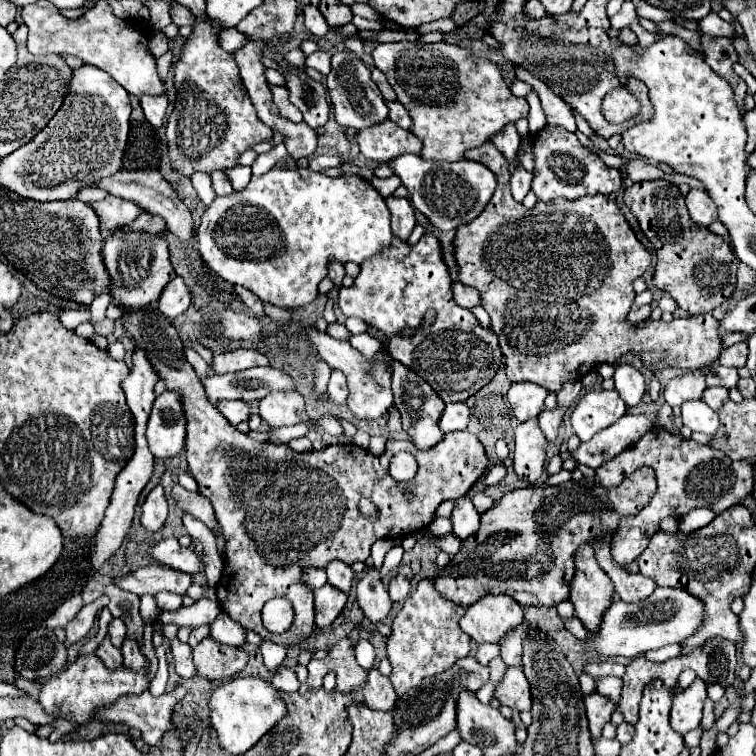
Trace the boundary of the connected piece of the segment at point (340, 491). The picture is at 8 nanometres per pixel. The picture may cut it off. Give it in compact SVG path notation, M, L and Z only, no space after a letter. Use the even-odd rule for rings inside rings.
M155 307L129 309L125 315L125 329L131 335L133 343L145 351L155 373L161 381L165 381L169 391L177 391L181 397L181 405L187 417L187 439L185 439L185 455L189 463L189 473L197 481L199 493L205 495L215 509L215 519L219 533L225 537L225 567L221 579L215 587L221 609L233 617L237 623L245 625L251 631L257 631L263 639L269 639L277 645L299 645L303 643L315 629L315 610L313 591L305 586L303 571L307 567L325 567L329 561L339 559L349 565L355 561L365 561L371 553L371 545L377 539L403 539L413 531L427 527L435 519L435 509L445 499L457 499L469 493L475 481L483 475L487 467L487 455L481 441L469 431L455 431L445 435L433 449L413 449L411 441L395 441L389 439L385 453L375 457L369 451L347 443L347 445L329 445L321 451L305 451L297 453L287 445L275 443L259 443L249 435L237 431L225 417L209 403L205 397L205 389L201 379L195 375L193 367L185 359L183 341L177 335L177 329L171 321L159 313ZM399 451L409 451L419 461L419 471L409 483L395 481L389 475L391 455ZM367 497L377 507L377 517L363 517L359 511L359 501ZM273 597L285 597L293 603L295 621L291 629L283 635L269 633L261 625L261 609Z

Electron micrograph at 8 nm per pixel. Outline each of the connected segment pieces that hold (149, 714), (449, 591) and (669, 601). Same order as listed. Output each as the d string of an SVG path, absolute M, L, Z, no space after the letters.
M178 686L175 691L163 693L159 697L153 697L149 691L141 693L139 697L119 697L113 705L97 709L97 713L95 713L93 719L103 721L103 723L121 723L121 725L127 725L127 727L135 727L135 729L139 729L143 733L143 741L147 745L157 747L159 741L161 741L161 737L163 737L163 733L169 731L169 727L173 723L173 705L183 695L186 695L185 688Z
M649 467L637 469L611 491L587 481L567 481L557 487L533 485L509 491L497 505L481 513L477 533L463 541L461 551L451 555L451 561L439 569L433 583L445 599L461 607L475 603L477 597L487 593L507 593L523 607L553 607L569 597L563 585L573 579L575 551L585 543L593 545L595 539L609 543L619 517L639 513L655 491L657 481Z
M657 587L647 599L637 603L611 603L601 619L597 633L589 633L585 647L599 657L639 657L649 649L659 649L669 643L681 643L693 635L703 623L703 605L685 589Z

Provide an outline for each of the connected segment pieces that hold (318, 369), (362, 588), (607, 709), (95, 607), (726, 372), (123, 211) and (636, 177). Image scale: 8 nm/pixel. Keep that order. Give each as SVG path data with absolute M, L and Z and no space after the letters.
M317 361L317 363L315 363L315 390L320 395L324 394L327 390L329 377L331 377L329 365L325 365L323 361Z
M371 569L357 585L357 603L371 623L381 623L391 611L391 597L381 583L379 571Z
M595 691L591 695L585 695L585 711L587 711L591 735L601 737L601 729L611 719L611 713L615 711L615 703Z
M102 595L96 601L85 605L85 607L77 613L77 617L75 617L75 619L67 625L67 629L65 629L65 633L67 633L67 645L73 645L73 643L85 639L87 633L91 631L91 627L93 627L95 615L98 615L108 604L109 599L106 595Z
M713 363L707 369L707 385L709 387L721 385L721 387L731 389L737 385L737 381L739 381L739 375L737 375L737 369L733 369L733 367L723 367L719 363Z
M109 195L103 201L93 203L91 207L99 215L103 229L117 229L121 225L129 225L131 221L135 221L143 213L143 209L139 205L119 199L119 197L113 197L113 195Z
M633 159L633 161L627 161L625 167L623 167L627 179L631 179L633 183L639 183L639 181L651 181L651 179L661 179L665 177L663 171L643 159Z

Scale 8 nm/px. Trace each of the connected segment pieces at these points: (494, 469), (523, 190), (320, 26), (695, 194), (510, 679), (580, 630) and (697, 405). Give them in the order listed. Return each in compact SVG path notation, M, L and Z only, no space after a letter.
M502 464L494 465L488 470L487 474L482 477L482 482L486 486L494 485L503 479L506 474L507 469Z
M515 167L513 169L513 177L511 177L511 193L515 197L515 201L523 201L523 197L529 193L531 189L531 181L533 181L533 173L525 171L523 167Z
M307 5L303 9L303 17L305 17L305 27L315 35L315 37L325 37L329 31L329 25L325 21L325 17L321 15L321 11L315 5Z
M691 189L685 195L685 203L687 203L689 215L691 215L691 219L695 223L707 227L709 223L713 223L717 219L717 207L709 199L707 191L703 191L703 189Z
M507 667L503 679L495 687L495 697L501 705L507 705L511 709L531 709L531 691L521 667Z
M577 617L565 619L565 629L567 629L567 631L571 631L577 639L585 639L585 637L587 637L587 631L585 631L583 623L581 623Z
M685 401L681 405L683 425L691 431L699 431L705 435L715 435L719 429L719 415L703 401Z

